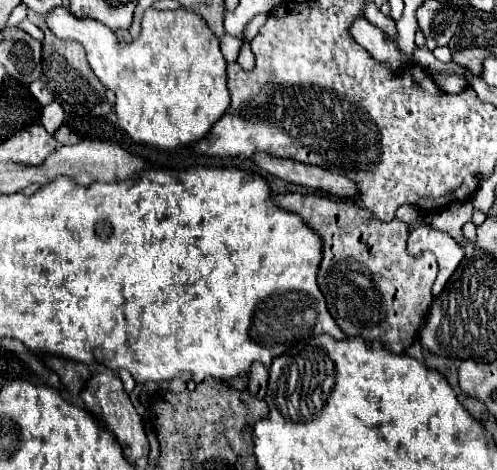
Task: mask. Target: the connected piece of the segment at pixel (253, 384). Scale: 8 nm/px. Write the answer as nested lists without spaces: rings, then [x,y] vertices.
[[[252,364],[250,374],[248,374],[248,390],[256,398],[264,398],[266,384],[268,384],[268,370],[262,364]]]

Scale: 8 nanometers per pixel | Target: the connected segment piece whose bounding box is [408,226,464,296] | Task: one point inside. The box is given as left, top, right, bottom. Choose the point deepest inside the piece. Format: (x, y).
(424, 238)

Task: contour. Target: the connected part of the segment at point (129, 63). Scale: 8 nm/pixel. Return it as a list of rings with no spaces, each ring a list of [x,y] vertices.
[[[68,8],[54,10],[48,18],[48,28],[60,38],[76,40],[86,48],[88,62],[98,80],[116,94],[114,112],[118,126],[142,146],[154,146],[164,152],[188,148],[206,138],[212,126],[228,112],[230,94],[226,88],[226,60],[220,52],[220,42],[206,26],[206,22],[188,10],[154,10],[148,8],[142,18],[142,32],[132,44],[118,42],[116,34],[96,20],[78,20]]]

